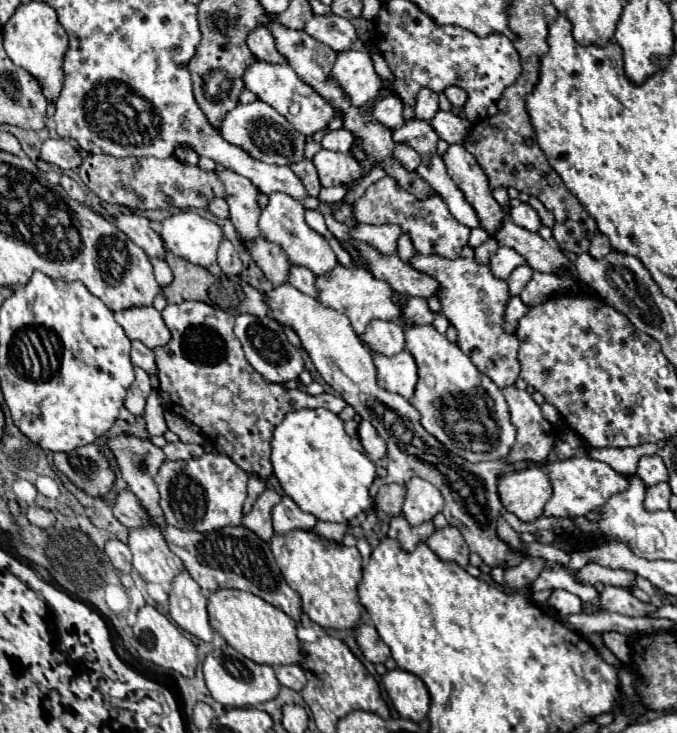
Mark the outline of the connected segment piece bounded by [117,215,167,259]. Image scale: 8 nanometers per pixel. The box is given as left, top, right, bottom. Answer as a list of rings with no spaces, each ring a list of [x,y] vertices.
[[[119,215],[117,227],[135,243],[139,245],[149,257],[165,259],[165,247],[161,235],[151,227],[151,221],[141,215]]]

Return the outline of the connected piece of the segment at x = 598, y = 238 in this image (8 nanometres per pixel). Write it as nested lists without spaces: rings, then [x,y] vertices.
[[[597,231],[595,237],[593,237],[593,241],[591,241],[591,249],[589,249],[589,253],[591,253],[593,257],[601,259],[601,257],[605,257],[609,251],[611,251],[611,243],[609,243],[609,239],[607,239],[601,231]]]

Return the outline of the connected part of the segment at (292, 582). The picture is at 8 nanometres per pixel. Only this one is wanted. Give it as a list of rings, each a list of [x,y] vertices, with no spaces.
[[[291,531],[287,535],[273,535],[271,539],[271,551],[275,555],[275,561],[279,569],[285,575],[285,581],[291,589],[295,589],[301,595],[303,611],[309,615],[313,623],[319,623],[325,629],[353,629],[361,623],[361,617],[365,613],[365,607],[359,601],[357,585],[361,581],[361,553],[357,547],[347,547],[341,543],[327,541],[319,537],[313,531]]]

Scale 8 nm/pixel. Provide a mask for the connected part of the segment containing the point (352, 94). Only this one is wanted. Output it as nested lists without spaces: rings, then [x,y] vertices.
[[[349,49],[339,53],[331,75],[355,107],[373,103],[383,89],[383,79],[375,73],[371,55],[367,51]]]

